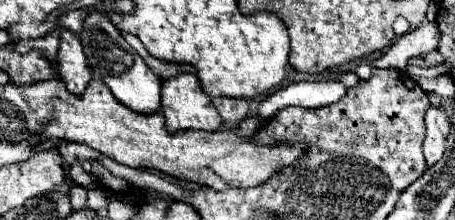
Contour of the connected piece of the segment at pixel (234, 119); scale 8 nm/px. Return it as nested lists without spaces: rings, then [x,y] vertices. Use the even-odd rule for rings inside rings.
[[[210,97],[210,101],[214,103],[214,107],[218,109],[220,117],[230,123],[230,125],[238,125],[250,111],[250,105],[246,99],[234,99],[234,97]]]

